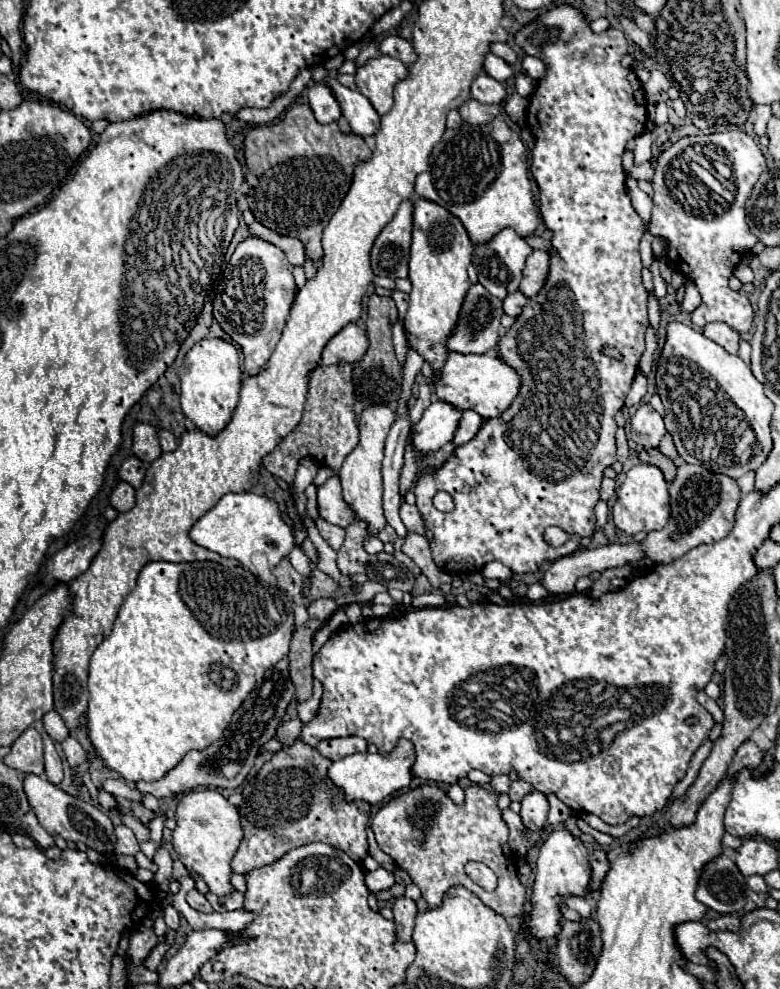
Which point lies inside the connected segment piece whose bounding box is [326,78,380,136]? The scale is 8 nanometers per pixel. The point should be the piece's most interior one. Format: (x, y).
(363, 119)

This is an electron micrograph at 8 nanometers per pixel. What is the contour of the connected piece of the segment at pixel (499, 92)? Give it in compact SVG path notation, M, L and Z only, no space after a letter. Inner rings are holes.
M480 72L472 82L472 98L482 104L500 104L506 98L506 88L498 80Z

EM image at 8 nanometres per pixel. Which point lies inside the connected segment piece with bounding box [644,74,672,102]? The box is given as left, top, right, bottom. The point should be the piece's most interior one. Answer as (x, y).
(658, 82)

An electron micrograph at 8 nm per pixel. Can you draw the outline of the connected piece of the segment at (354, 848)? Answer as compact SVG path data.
M296 740L292 746L278 750L272 760L260 768L258 776L244 784L244 804L238 806L244 840L232 858L232 872L246 874L262 868L288 850L310 842L324 842L344 850L356 862L368 856L366 826L370 820L370 804L362 800L340 800L340 792L336 792L332 780L328 780L330 764L332 762L316 748Z

